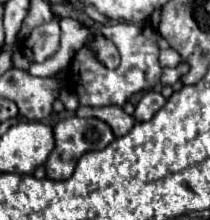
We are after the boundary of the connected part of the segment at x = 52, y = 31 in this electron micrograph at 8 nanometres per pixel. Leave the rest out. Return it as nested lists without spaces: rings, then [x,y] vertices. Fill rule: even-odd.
[[[53,17],[51,21],[47,23],[41,23],[39,27],[35,27],[29,37],[25,39],[25,53],[29,55],[31,61],[35,63],[43,63],[45,59],[49,59],[51,55],[57,53],[59,49],[59,35],[61,35],[61,29],[59,29],[59,21],[61,17]]]

